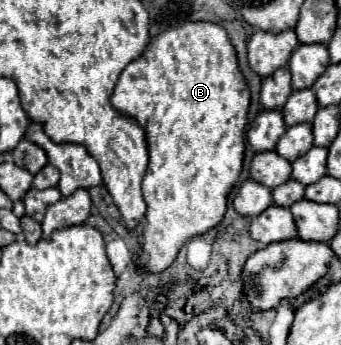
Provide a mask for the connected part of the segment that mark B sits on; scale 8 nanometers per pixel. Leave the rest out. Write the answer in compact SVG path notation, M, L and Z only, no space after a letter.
M184 21L164 29L148 43L144 53L122 71L112 95L112 105L138 119L146 131L150 149L150 163L142 181L142 195L148 207L142 251L150 255L144 271L160 273L168 269L190 237L202 235L222 221L228 193L242 173L250 97L226 29L210 21Z

